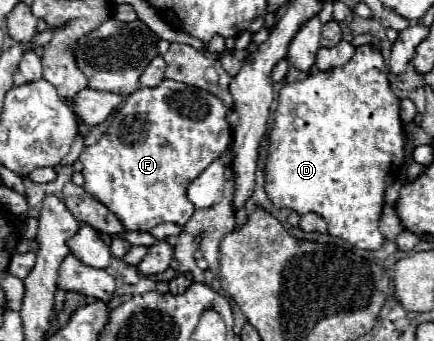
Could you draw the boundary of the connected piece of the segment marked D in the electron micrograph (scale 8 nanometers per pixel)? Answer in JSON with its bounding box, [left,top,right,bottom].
[265,44,405,250]

